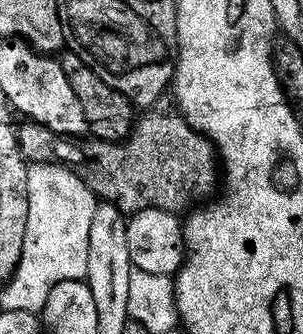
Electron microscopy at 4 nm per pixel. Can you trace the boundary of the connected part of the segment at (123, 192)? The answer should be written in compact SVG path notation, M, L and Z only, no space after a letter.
M161 99L141 113L144 114L141 117L139 114L133 120L132 128L118 141L73 139L65 137L62 133L50 131L37 121L29 120L25 120L24 126L16 129L16 141L20 144L20 154L29 162L52 162L63 165L65 169L71 169L78 176L84 173L81 179L88 177L88 181L96 185L97 198L101 202L112 204L124 215L131 215L143 209L161 209L180 215L191 210L197 203L207 202L213 196L212 188L218 185L218 155L212 142L203 133L190 127L190 123L171 100Z

